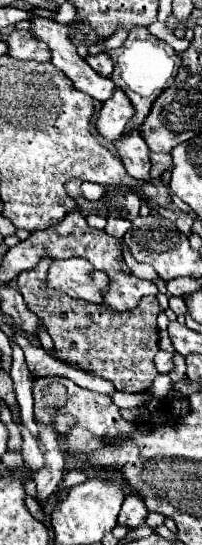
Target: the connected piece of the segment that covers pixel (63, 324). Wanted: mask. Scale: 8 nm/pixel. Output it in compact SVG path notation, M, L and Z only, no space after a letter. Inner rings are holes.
M50 257L44 259L40 259L40 263L34 269L18 275L18 287L28 309L38 315L38 319L50 333L58 359L78 365L80 369L110 381L116 387L116 391L148 391L152 387L154 377L158 375L154 367L154 355L158 353L156 317L160 313L156 297L148 295L140 299L138 307L130 311L114 311L106 305L72 299L62 291L52 291L46 285Z

